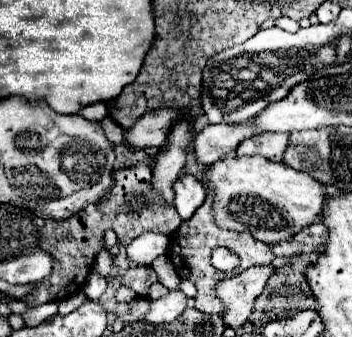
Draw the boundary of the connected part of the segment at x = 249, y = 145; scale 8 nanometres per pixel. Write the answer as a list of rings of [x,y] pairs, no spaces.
[[[260,134],[254,136],[250,140],[244,140],[238,150],[236,156],[252,156],[252,154],[260,154],[272,162],[282,162],[282,154],[286,150],[288,144],[288,134]]]

